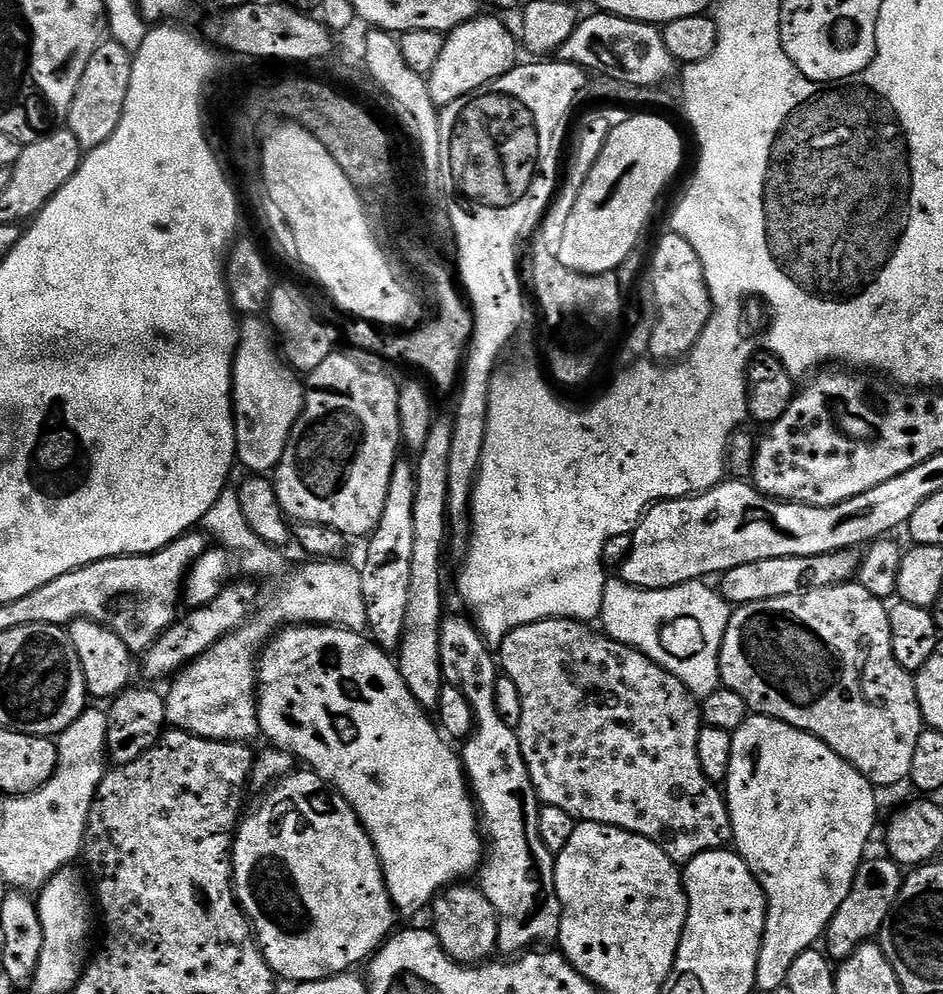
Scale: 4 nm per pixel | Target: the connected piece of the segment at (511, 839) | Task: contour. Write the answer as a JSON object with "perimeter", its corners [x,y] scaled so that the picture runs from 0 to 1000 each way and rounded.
{"perimeter":[[[472,619],[469,630],[467,631],[467,657],[469,658],[469,678],[471,679],[471,687],[476,692],[485,692],[494,702],[494,706],[498,706],[498,714],[503,731],[499,740],[490,748],[490,768],[492,771],[492,780],[496,782],[496,791],[501,794],[501,804],[505,806],[507,820],[515,838],[515,864],[512,866],[511,872],[508,874],[507,892],[513,898],[513,902],[517,904],[524,911],[526,916],[526,927],[528,928],[528,944],[526,945],[527,955],[532,959],[536,958],[536,963],[546,964],[563,955],[565,952],[573,952],[576,946],[593,943],[594,941],[594,904],[590,898],[590,866],[587,858],[579,855],[579,851],[575,847],[575,839],[571,839],[571,819],[574,815],[574,808],[568,803],[568,796],[562,787],[562,779],[558,775],[558,767],[554,763],[554,755],[551,754],[551,741],[548,733],[537,730],[537,726],[532,726],[532,718],[528,718],[528,710],[524,706],[524,690],[526,689],[526,681],[528,679],[528,664],[524,659],[523,653],[516,646],[513,645],[513,640],[505,634],[505,629],[501,627],[495,619],[479,620]]]}

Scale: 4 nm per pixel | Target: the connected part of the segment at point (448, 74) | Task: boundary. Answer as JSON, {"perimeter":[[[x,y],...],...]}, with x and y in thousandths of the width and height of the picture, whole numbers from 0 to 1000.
{"perimeter":[[[516,14],[486,26],[472,35],[469,55],[460,70],[452,77],[456,99],[460,99],[463,107],[470,107],[532,78],[532,74],[549,63],[547,48],[549,52],[549,40],[544,29],[542,32],[532,21]]]}

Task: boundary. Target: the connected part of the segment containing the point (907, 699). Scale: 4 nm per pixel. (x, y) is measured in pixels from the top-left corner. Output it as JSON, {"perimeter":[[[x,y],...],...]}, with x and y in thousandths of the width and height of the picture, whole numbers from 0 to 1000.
{"perimeter":[[[911,586],[885,588],[875,592],[858,592],[845,596],[843,600],[817,602],[799,608],[784,609],[776,617],[766,646],[764,682],[767,691],[778,694],[778,698],[787,698],[787,702],[799,717],[828,724],[839,732],[858,736],[863,742],[880,751],[884,759],[889,759],[897,767],[905,769],[930,794],[936,795],[936,793],[944,792],[945,789],[960,788],[963,785],[965,766],[969,763],[969,751],[973,747],[976,737],[982,732],[973,710],[971,685],[968,677],[952,670],[952,662],[948,662],[948,654],[944,650],[944,622],[938,605],[927,602],[927,598],[922,598]]]}

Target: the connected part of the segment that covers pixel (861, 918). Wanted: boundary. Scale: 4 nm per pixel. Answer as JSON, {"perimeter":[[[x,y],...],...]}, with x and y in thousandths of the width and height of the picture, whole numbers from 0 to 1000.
{"perimeter":[[[934,859],[930,865],[925,865],[925,863],[917,864],[911,875],[906,879],[906,887],[901,891],[901,899],[897,899],[897,907],[893,907],[893,911],[889,911],[884,924],[878,929],[876,935],[876,947],[878,946],[876,958],[883,967],[894,968],[898,966],[906,956],[910,956],[915,950],[922,949],[926,944],[932,943],[935,928],[940,928],[940,924],[944,920],[946,909],[950,906],[950,900],[954,898],[955,888],[955,872],[941,860]]]}

